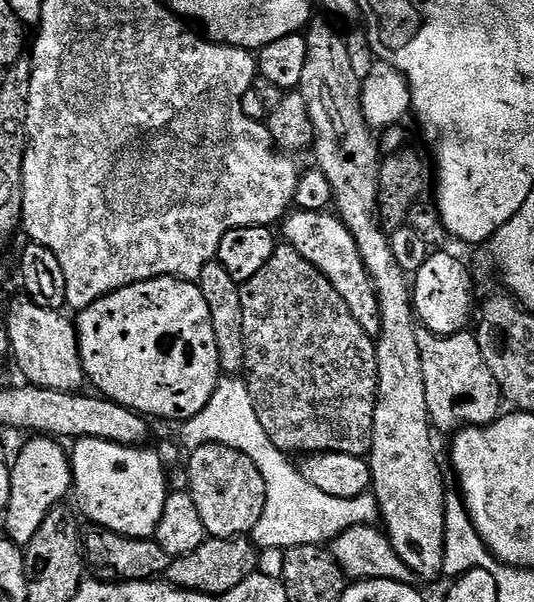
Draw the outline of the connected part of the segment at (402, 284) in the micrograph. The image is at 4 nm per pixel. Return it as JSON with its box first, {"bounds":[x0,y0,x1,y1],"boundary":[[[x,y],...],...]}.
{"bounds":[298,19,448,581],"boundary":[[[315,19],[304,32],[306,45],[308,46],[308,62],[304,66],[304,78],[300,78],[298,88],[304,98],[304,102],[308,102],[308,114],[312,114],[312,126],[314,127],[312,152],[318,155],[317,167],[328,178],[330,189],[334,195],[332,201],[333,207],[335,209],[338,207],[338,209],[336,209],[338,219],[344,222],[344,226],[350,231],[352,238],[356,238],[356,246],[360,250],[360,258],[364,262],[366,272],[369,274],[370,281],[374,284],[374,289],[378,295],[380,322],[382,323],[382,330],[376,337],[378,346],[378,401],[376,402],[376,410],[374,411],[374,437],[372,438],[372,446],[368,453],[372,495],[378,499],[378,514],[381,527],[384,529],[388,539],[390,539],[392,550],[396,550],[396,554],[400,554],[400,562],[404,562],[404,566],[408,566],[408,570],[412,570],[412,574],[419,581],[434,580],[437,576],[441,577],[443,575],[444,530],[446,529],[446,498],[448,489],[446,489],[445,482],[442,481],[442,472],[438,469],[437,462],[434,461],[434,440],[430,437],[432,425],[430,423],[430,415],[428,414],[428,402],[424,394],[424,374],[422,373],[422,363],[420,362],[420,346],[416,346],[416,334],[414,333],[416,317],[412,303],[412,284],[408,279],[407,273],[400,270],[400,266],[398,265],[399,257],[392,254],[389,235],[386,229],[382,227],[382,222],[378,215],[378,169],[380,167],[380,155],[378,156],[378,144],[374,141],[375,133],[366,125],[366,119],[362,113],[362,81],[356,78],[356,74],[352,70],[352,61],[348,59],[348,46],[346,45],[345,35],[343,35],[341,31],[338,33],[332,25],[325,24],[322,20],[317,20],[318,19]]]}

